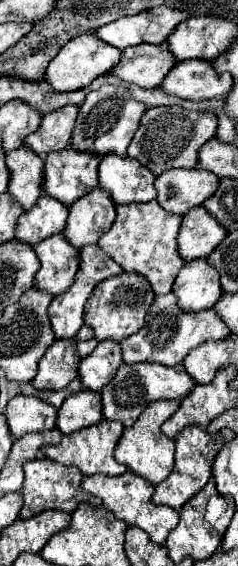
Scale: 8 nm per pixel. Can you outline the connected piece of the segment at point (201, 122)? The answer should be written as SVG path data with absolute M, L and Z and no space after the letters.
M178 105L152 107L142 115L140 127L128 147L128 155L144 163L156 177L174 167L192 169L198 165L200 147L216 135L216 127L218 117L212 111L188 111Z

